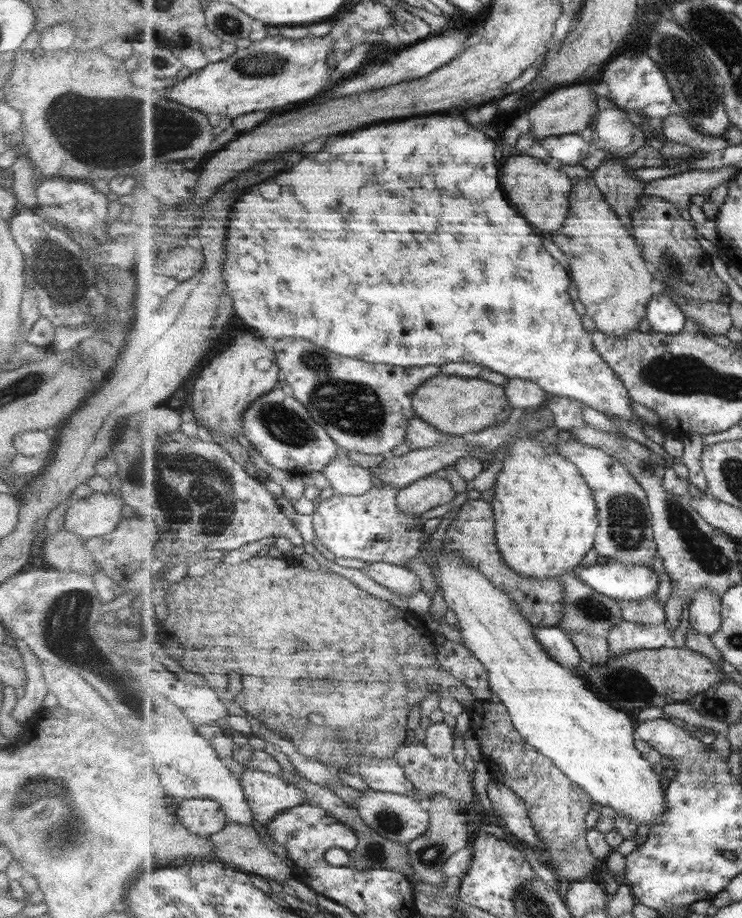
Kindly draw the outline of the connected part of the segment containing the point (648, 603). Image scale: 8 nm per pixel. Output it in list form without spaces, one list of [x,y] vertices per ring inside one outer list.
[[[655,594],[643,600],[622,601],[624,620],[659,626],[666,622],[667,615],[665,607],[658,604]]]

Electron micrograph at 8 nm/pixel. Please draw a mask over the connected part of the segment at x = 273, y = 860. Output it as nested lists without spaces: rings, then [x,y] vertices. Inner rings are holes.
[[[229,821],[223,830],[209,837],[218,848],[215,854],[216,860],[223,862],[227,866],[231,866],[233,869],[250,873],[251,875],[259,875],[267,880],[273,879],[279,884],[292,878],[293,867],[287,866],[283,858],[275,856],[271,847],[259,835],[259,831],[251,825],[247,826],[237,821]]]

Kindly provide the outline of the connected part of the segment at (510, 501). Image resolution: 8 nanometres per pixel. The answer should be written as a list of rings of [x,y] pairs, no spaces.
[[[519,437],[512,441],[511,448],[501,458],[504,464],[497,477],[492,503],[496,514],[497,547],[504,561],[515,572],[539,580],[561,578],[568,570],[578,570],[585,554],[595,547],[599,528],[596,497],[581,471],[568,458],[559,455],[559,440],[548,444]]]

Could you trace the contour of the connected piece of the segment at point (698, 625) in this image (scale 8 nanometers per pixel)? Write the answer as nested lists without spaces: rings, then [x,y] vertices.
[[[712,590],[699,591],[688,606],[689,624],[701,634],[711,636],[722,625],[722,597]]]

